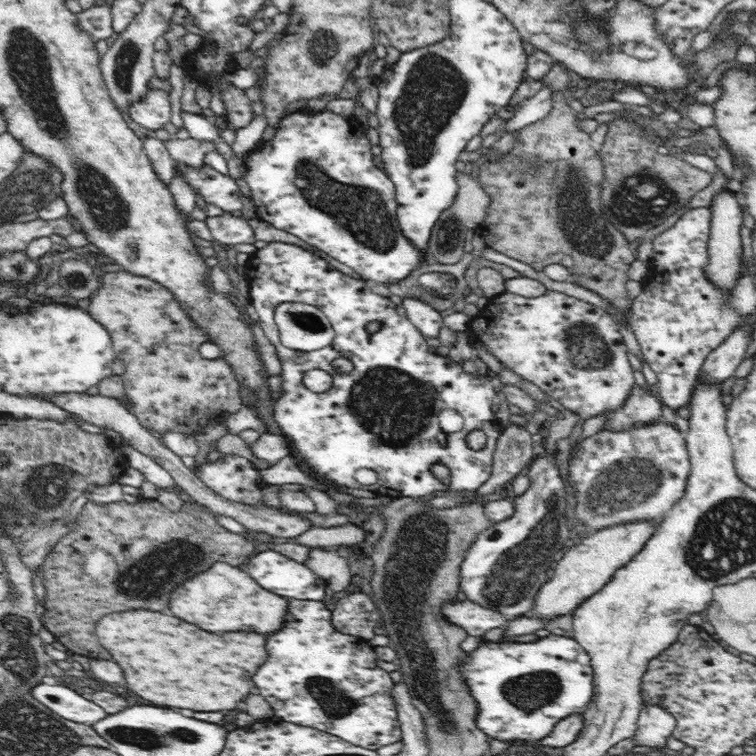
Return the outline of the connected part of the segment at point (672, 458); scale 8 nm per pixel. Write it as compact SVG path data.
M661 419L658 423L631 428L625 431L610 431L602 428L581 441L581 451L569 459L568 481L574 488L574 524L582 522L595 532L625 522L657 520L659 523L669 510L684 496L686 480L690 474L690 459L683 433L676 426Z

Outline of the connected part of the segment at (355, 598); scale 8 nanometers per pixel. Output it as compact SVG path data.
M361 591L341 594L332 610L331 621L336 630L367 641L374 638L374 628L382 623L374 601Z

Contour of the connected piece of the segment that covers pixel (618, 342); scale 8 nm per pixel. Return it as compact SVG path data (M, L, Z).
M549 291L544 296L526 298L504 292L492 297L480 314L469 322L468 332L484 348L519 377L536 384L543 393L558 400L568 410L578 415L596 416L602 412L614 412L624 406L635 386L634 369L628 361L628 349L624 344L621 327L601 306L594 306L582 299Z

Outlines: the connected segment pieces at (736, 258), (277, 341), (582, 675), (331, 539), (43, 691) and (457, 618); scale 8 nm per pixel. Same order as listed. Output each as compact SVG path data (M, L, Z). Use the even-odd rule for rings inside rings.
M723 188L723 193L714 194L711 200L710 226L708 238L709 264L706 266L706 277L721 290L730 292L742 276L743 245L740 239L740 226L744 219L742 214L742 201L733 197L734 192Z
M270 242L266 248L257 250L256 254L252 255L244 268L245 277L250 284L249 301L256 309L256 313L258 313L259 322L265 335L275 346L282 367L279 374L282 379L282 396L280 396L278 400L275 400L275 411L273 415L282 434L287 440L291 440L295 452L297 452L297 460L301 462L298 466L301 470L306 470L307 466L307 468L311 468L311 472L315 472L317 476L323 476L326 480L331 480L334 484L347 486L348 488L355 486L357 488L372 490L372 492L390 496L392 499L398 497L418 498L419 496L432 494L432 492L436 492L436 490L475 491L490 478L493 467L493 454L503 428L498 419L496 419L495 413L492 412L492 404L496 402L494 397L497 394L496 390L494 390L494 386L492 386L490 377L486 377L485 375L472 375L466 372L461 363L450 359L450 357L445 355L444 351L430 353L427 350L428 346L426 345L424 336L416 330L416 326L414 326L408 318L396 314L396 305L392 306L392 304L394 304L392 300L378 296L378 294L371 292L370 289L366 290L366 282L364 282L364 280L356 280L356 278L350 278L350 276L338 272L338 270L332 268L326 260L314 256L312 252L306 252L304 248L286 244L285 242ZM446 409L459 412L460 416L464 419L464 426L462 426L462 430L450 433L448 436L443 436L442 438L439 430L438 416L442 410ZM472 430L482 430L482 432L486 432L486 436L488 436L488 444L486 444L486 448L480 450L480 452L474 452L474 450L468 448L466 442L464 442L464 436L466 436L467 432L472 432ZM432 464L444 464L444 466L450 468L450 486L444 486L444 484L430 472L430 466L432 466ZM358 468L372 468L372 470L376 470L376 472L378 472L377 482L372 485L355 484L353 475Z
M550 633L529 642L485 641L476 650L465 653L459 666L462 678L477 706L476 725L489 739L500 742L540 741L549 736L558 721L570 714L583 714L594 696L594 675L590 655L576 639Z
M356 524L334 526L334 528L310 528L294 537L297 545L310 548L335 549L341 546L360 544L366 538L366 530Z
M40 683L32 688L34 698L42 703L45 707L58 714L63 719L78 722L78 724L94 724L102 718L106 718L108 714L94 702L86 700L84 696L80 696L79 692L74 692L72 688L60 684Z
M458 599L452 602L444 602L444 606L440 608L442 615L464 629L470 636L484 637L484 633L492 628L505 627L509 622L497 610L484 608L475 602L468 599L459 601Z

